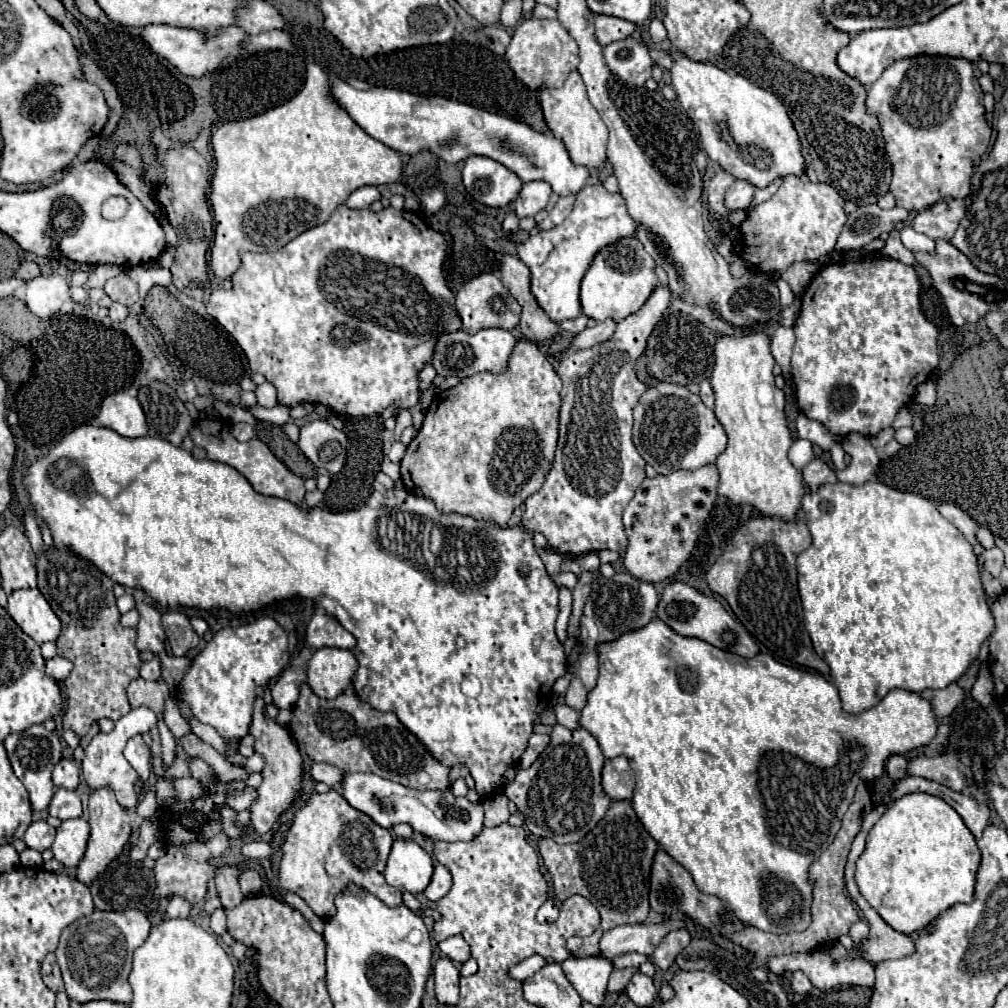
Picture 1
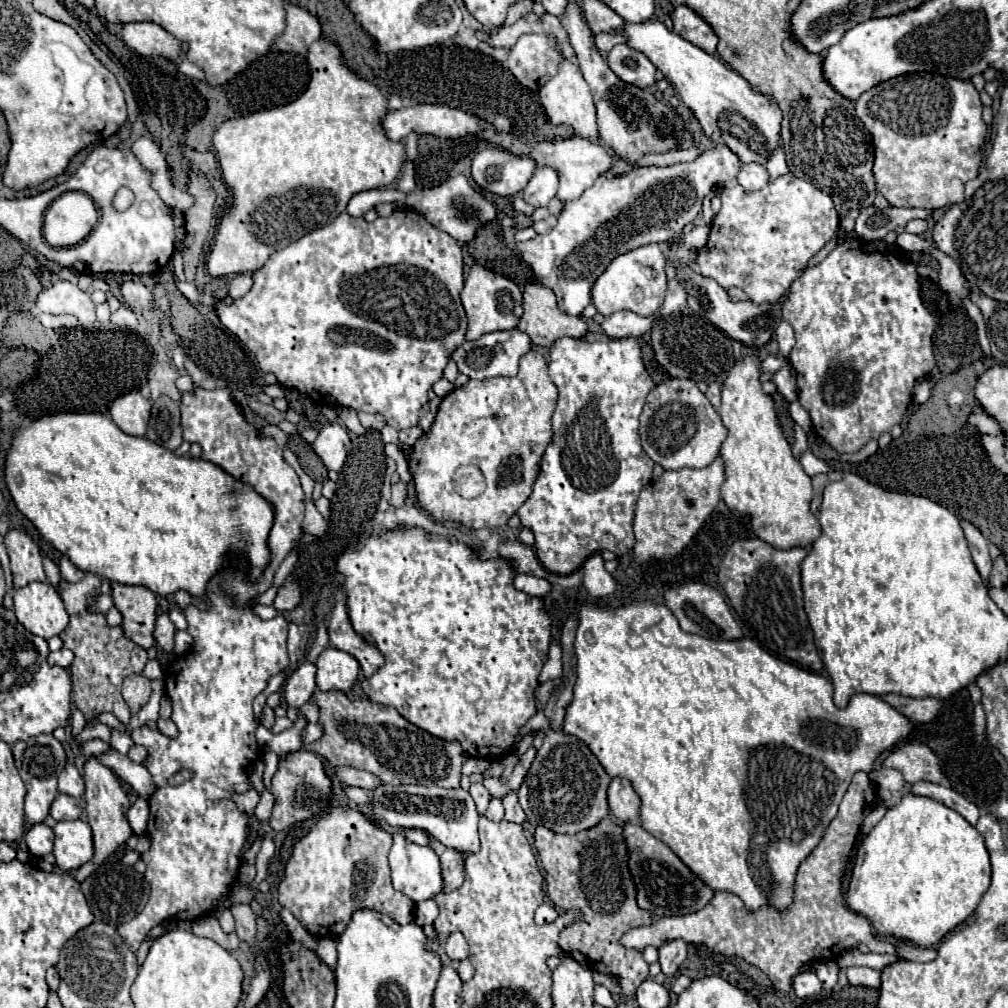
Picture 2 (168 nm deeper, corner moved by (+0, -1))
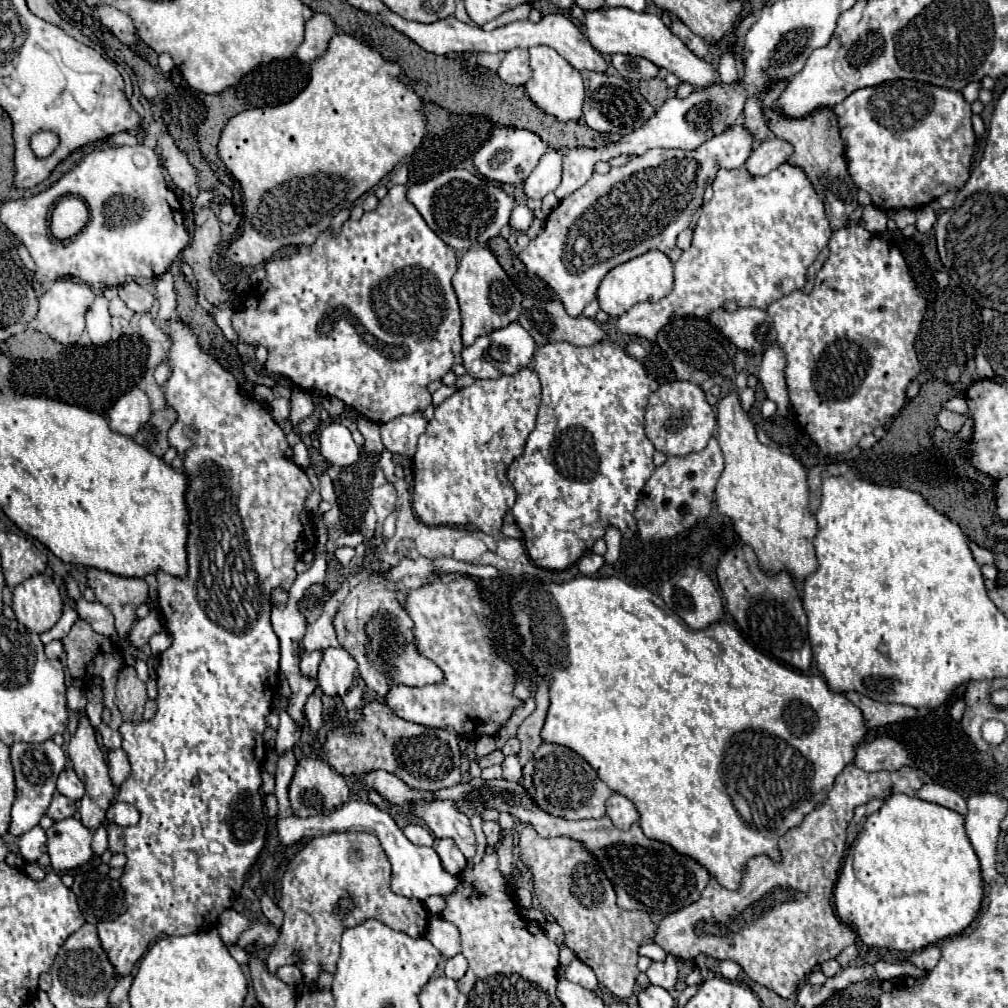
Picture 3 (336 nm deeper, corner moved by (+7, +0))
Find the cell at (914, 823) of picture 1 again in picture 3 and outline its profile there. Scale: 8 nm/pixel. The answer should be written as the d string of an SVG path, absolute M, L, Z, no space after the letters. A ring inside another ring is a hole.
M905 793L889 795L883 807L867 817L853 843L851 875L837 881L835 911L865 945L877 951L913 953L939 939L959 935L977 917L985 889L979 859L967 839L963 817L943 805Z

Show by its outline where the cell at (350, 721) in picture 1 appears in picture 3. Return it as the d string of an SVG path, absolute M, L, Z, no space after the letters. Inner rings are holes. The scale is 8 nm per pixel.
M375 701L363 709L363 717L357 725L333 729L323 743L323 751L327 753L329 765L341 775L385 769L415 789L437 791L461 781L461 753L457 743L455 731L405 721L385 703Z

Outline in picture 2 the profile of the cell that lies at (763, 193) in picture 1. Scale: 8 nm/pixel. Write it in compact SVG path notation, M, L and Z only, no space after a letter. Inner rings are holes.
M780 148L772 152L770 160L766 162L766 170L768 170L768 174L770 174L770 180L776 180L778 176L784 176L784 174L790 172L790 170L788 170L788 164L786 164L786 160L784 160L784 152L782 152Z

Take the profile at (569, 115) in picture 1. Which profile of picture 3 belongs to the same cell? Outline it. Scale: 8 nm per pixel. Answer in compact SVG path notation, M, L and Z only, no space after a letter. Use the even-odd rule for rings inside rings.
M547 45L531 47L529 49L529 63L531 63L531 79L525 83L525 89L531 97L531 101L541 107L545 113L555 115L561 121L579 121L583 111L583 99L585 99L585 85L581 79L581 73L573 69L555 49Z

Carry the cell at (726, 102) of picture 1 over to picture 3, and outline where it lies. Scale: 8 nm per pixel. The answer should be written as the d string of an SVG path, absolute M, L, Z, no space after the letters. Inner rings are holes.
M603 7L595 11L585 11L585 37L591 43L591 47L603 55L641 55L649 61L653 61L659 67L665 67L669 73L675 73L683 83L691 83L695 89L707 87L709 83L715 83L717 75L711 63L705 63L697 55L693 55L687 45L675 37L665 23L651 13L637 13L627 7Z

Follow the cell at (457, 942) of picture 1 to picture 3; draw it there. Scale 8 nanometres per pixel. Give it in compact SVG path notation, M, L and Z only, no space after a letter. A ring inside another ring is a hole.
M441 917L429 921L425 937L439 949L443 957L455 957L457 953L461 953L459 929Z

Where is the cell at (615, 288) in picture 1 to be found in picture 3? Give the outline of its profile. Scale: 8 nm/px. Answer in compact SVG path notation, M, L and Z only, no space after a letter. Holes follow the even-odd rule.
M647 251L645 255L639 255L611 269L599 285L597 299L605 313L609 313L611 317L619 317L637 303L663 299L665 295L671 293L671 289L673 289L673 263L661 251Z

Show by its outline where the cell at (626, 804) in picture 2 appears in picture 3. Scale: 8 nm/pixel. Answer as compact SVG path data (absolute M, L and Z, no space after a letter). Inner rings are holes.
M613 793L611 799L607 801L607 817L615 823L617 829L623 829L623 831L627 831L627 827L639 821L639 813L635 805L627 797L617 793Z

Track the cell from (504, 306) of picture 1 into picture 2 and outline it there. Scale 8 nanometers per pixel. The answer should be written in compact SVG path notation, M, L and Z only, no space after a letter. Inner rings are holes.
M472 266L460 296L462 296L462 306L468 318L466 340L478 340L480 336L488 332L510 330L518 326L518 320L522 316L522 292L512 280L500 274L494 274L492 270L486 270L482 266Z

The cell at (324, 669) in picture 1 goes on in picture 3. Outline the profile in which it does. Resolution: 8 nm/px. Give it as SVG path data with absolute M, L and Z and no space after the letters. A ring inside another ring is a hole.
M329 647L323 651L323 661L319 665L319 687L325 695L331 697L345 697L351 689L357 673L355 659L343 647Z

